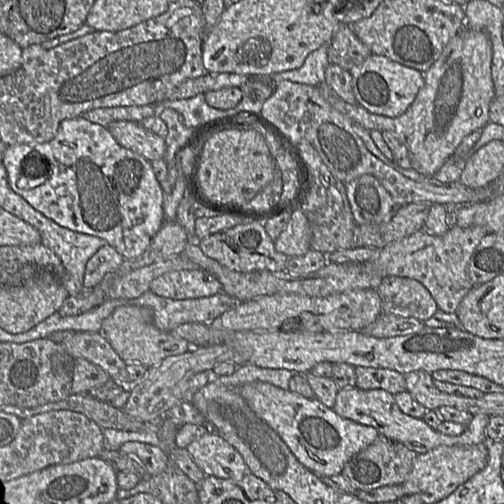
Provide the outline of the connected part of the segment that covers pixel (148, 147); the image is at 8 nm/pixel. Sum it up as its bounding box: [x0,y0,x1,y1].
[107,121,166,162]

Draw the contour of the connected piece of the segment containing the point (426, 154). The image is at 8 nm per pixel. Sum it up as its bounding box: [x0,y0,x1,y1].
[318,27,494,177]

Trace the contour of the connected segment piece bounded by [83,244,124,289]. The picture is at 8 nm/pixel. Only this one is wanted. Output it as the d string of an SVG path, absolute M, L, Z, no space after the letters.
M105 244L87 261L83 276L83 288L93 288L108 274L115 272L123 257L113 247Z

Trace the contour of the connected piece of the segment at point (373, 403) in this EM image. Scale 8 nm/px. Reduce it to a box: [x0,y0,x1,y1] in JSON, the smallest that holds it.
[332,386,489,455]

